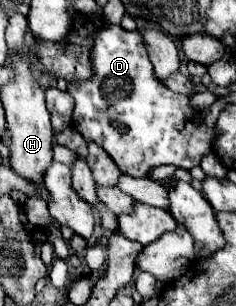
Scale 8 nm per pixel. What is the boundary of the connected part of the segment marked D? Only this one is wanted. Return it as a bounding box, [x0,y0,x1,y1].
[67,25,215,177]

